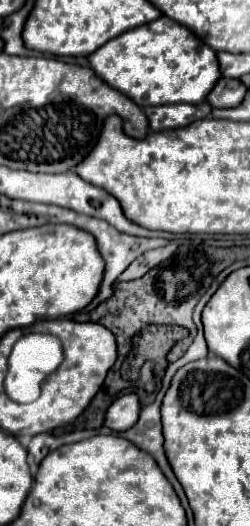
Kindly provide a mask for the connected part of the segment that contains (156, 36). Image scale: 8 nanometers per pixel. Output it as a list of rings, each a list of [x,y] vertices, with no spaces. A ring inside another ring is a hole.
[[[161,16],[109,40],[87,56],[91,70],[111,88],[119,90],[141,108],[153,104],[201,104],[221,78],[215,50],[203,44],[191,30]]]

